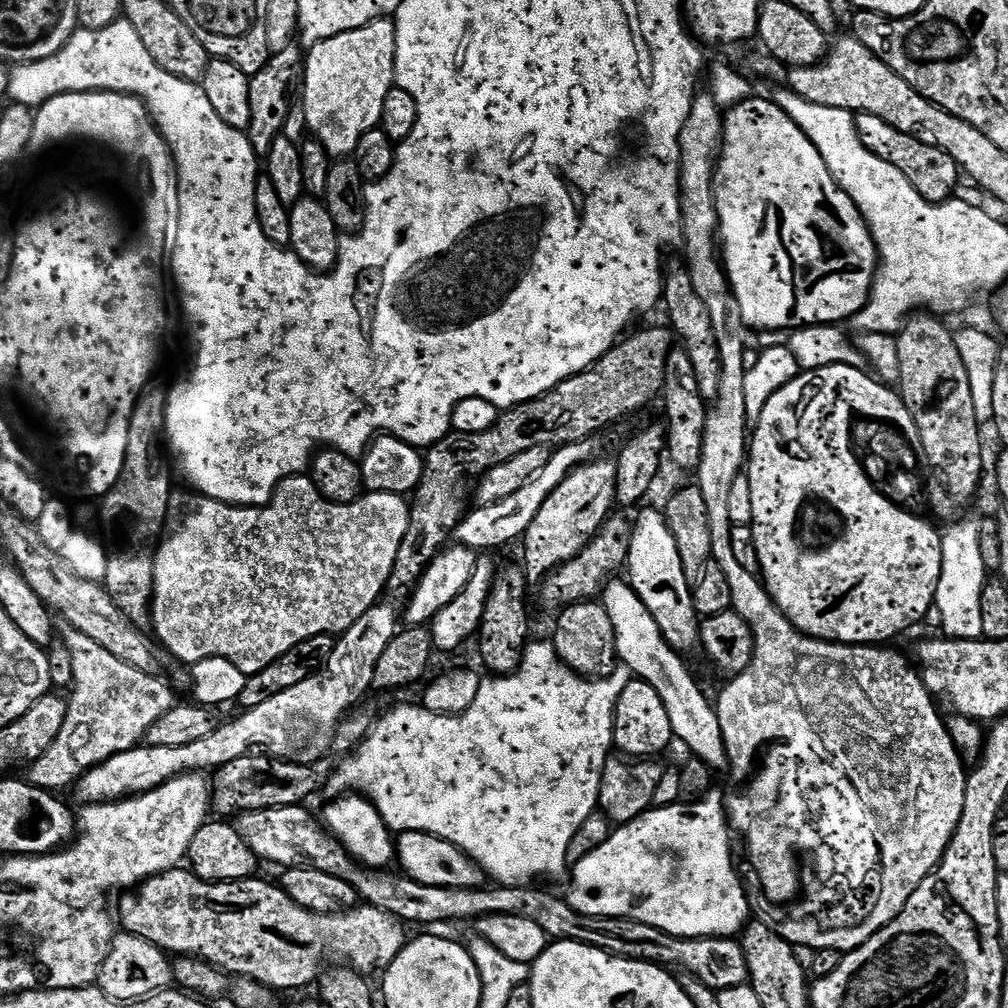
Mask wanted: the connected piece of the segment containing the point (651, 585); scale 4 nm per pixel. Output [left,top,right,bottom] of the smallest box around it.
[626,508,701,654]

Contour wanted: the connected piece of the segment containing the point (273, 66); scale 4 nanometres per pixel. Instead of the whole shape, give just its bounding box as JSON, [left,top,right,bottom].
[246,46,306,158]

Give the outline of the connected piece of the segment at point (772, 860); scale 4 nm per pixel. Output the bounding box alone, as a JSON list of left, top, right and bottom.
[679,92,968,954]

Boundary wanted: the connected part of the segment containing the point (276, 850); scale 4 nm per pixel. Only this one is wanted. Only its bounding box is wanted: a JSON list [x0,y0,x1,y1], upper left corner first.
[234,804,749,993]

